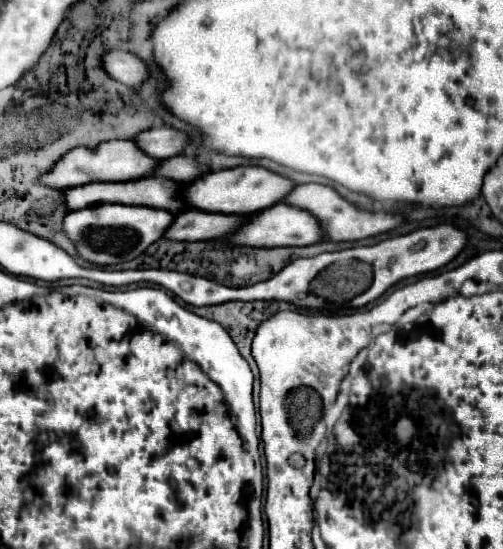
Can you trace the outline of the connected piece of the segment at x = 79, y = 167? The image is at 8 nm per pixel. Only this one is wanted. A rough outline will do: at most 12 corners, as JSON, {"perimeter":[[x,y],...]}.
{"perimeter":[[133,140],[65,152],[39,176],[47,188],[129,182],[159,160]]}

